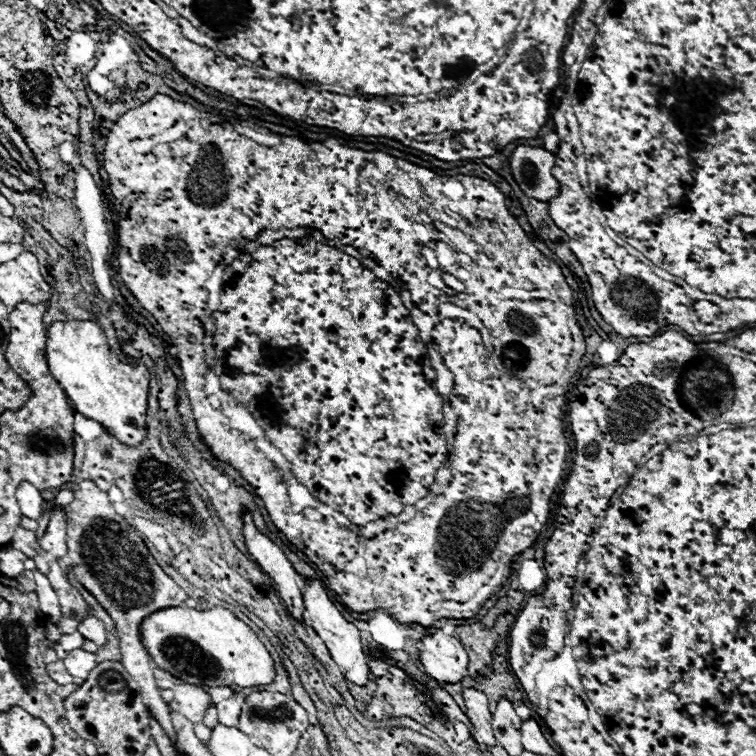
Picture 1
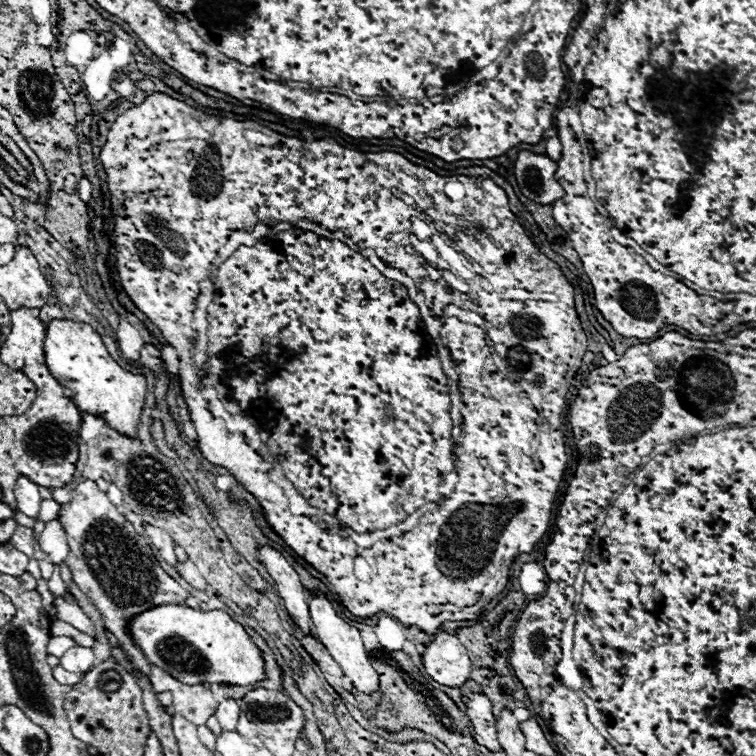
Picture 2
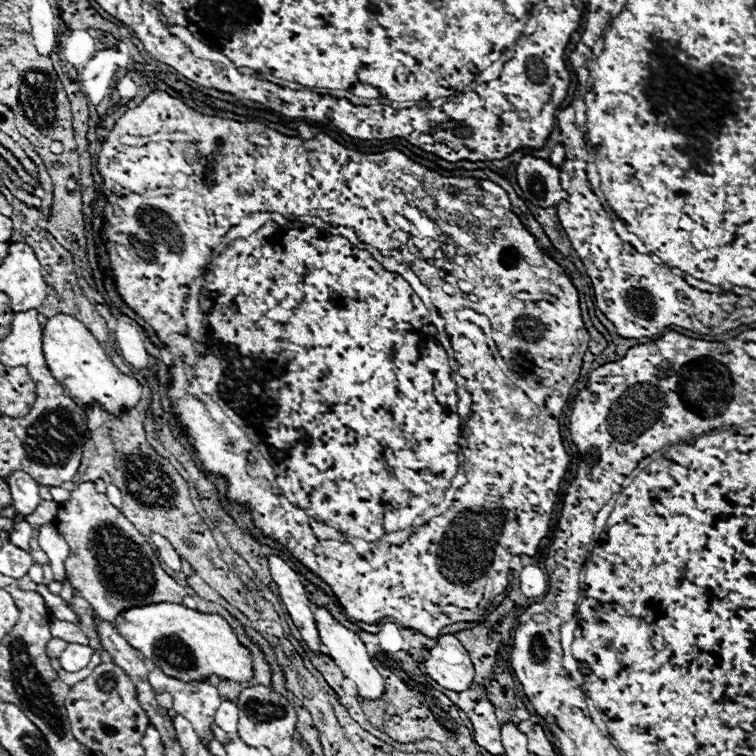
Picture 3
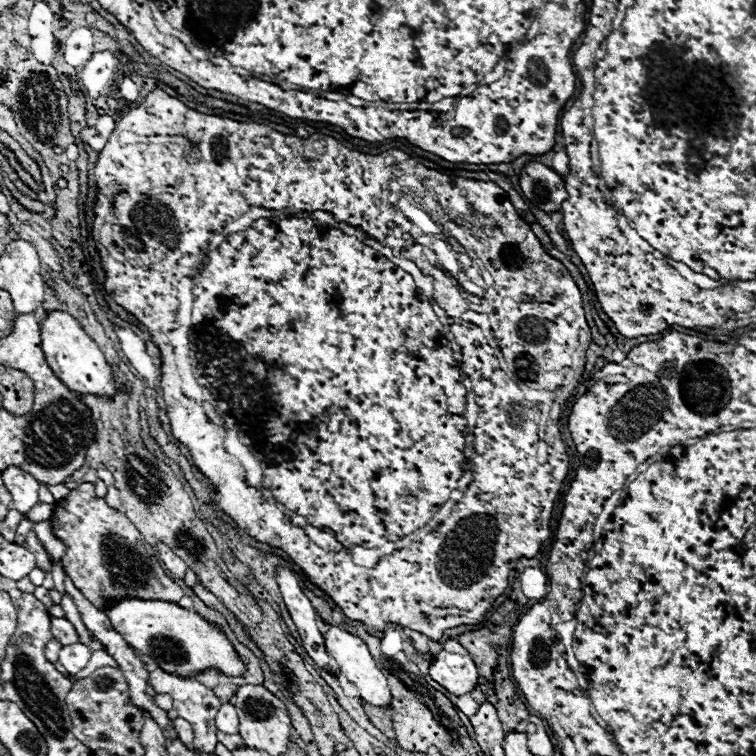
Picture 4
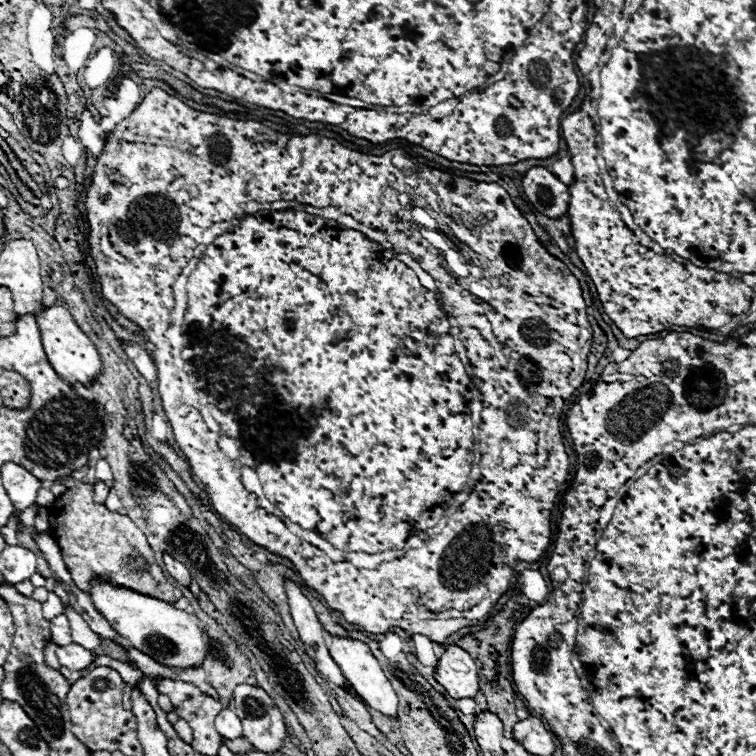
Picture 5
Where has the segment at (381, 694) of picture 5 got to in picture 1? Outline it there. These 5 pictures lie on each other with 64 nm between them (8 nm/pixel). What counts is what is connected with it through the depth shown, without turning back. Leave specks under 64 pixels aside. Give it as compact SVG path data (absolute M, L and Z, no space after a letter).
M306 578L306 580L304 580L304 586L302 586L302 598L304 598L304 618L306 618L306 622L314 628L314 632L322 638L322 642L326 644L326 648L328 648L332 660L340 666L342 674L344 674L348 680L352 680L352 682L364 686L366 680L370 678L370 670L368 670L366 656L364 656L364 652L362 652L358 628L356 628L352 622L348 622L348 620L338 612L338 608L336 608L334 602L328 598L328 594L326 594L326 590L324 590L324 586L322 586L320 580Z

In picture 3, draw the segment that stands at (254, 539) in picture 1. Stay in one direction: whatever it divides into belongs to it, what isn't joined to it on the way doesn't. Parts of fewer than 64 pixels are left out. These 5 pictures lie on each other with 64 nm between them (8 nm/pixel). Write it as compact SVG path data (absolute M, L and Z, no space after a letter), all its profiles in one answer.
M268 556L268 568L270 568L274 582L278 584L278 596L282 598L284 608L290 614L292 622L298 626L302 640L312 650L320 650L320 636L316 630L314 614L310 610L310 600L306 596L306 590L298 574L278 556Z

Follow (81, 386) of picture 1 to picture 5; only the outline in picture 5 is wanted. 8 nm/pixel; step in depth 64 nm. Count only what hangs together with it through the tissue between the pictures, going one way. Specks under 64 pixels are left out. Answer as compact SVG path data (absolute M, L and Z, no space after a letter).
M60 306L44 308L42 314L38 316L38 324L40 324L40 334L42 334L42 346L44 346L46 358L52 364L54 372L60 374L60 378L64 378L70 386L78 382L88 388L104 368L94 342L80 330L80 326L70 316L70 312Z

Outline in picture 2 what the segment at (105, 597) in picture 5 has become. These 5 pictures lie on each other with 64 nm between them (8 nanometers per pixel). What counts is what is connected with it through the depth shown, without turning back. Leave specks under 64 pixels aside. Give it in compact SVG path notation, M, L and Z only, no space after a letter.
M164 604L156 606L148 612L142 612L140 616L132 618L130 634L136 642L136 646L146 654L146 658L158 666L164 668L170 676L176 676L176 680L184 680L184 684L236 684L236 686L250 686L256 682L266 680L264 670L264 656L258 650L258 646L252 642L248 632L242 624L234 622L232 616L224 610L194 610L182 604Z

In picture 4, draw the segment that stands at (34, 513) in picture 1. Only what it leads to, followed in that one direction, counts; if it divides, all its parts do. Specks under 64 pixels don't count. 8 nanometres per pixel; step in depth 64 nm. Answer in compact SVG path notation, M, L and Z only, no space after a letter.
M8 468L8 472L2 472L2 480L8 486L8 492L12 496L12 506L26 514L30 512L40 500L38 500L38 488L40 482L34 480L28 472L22 472L20 468Z

